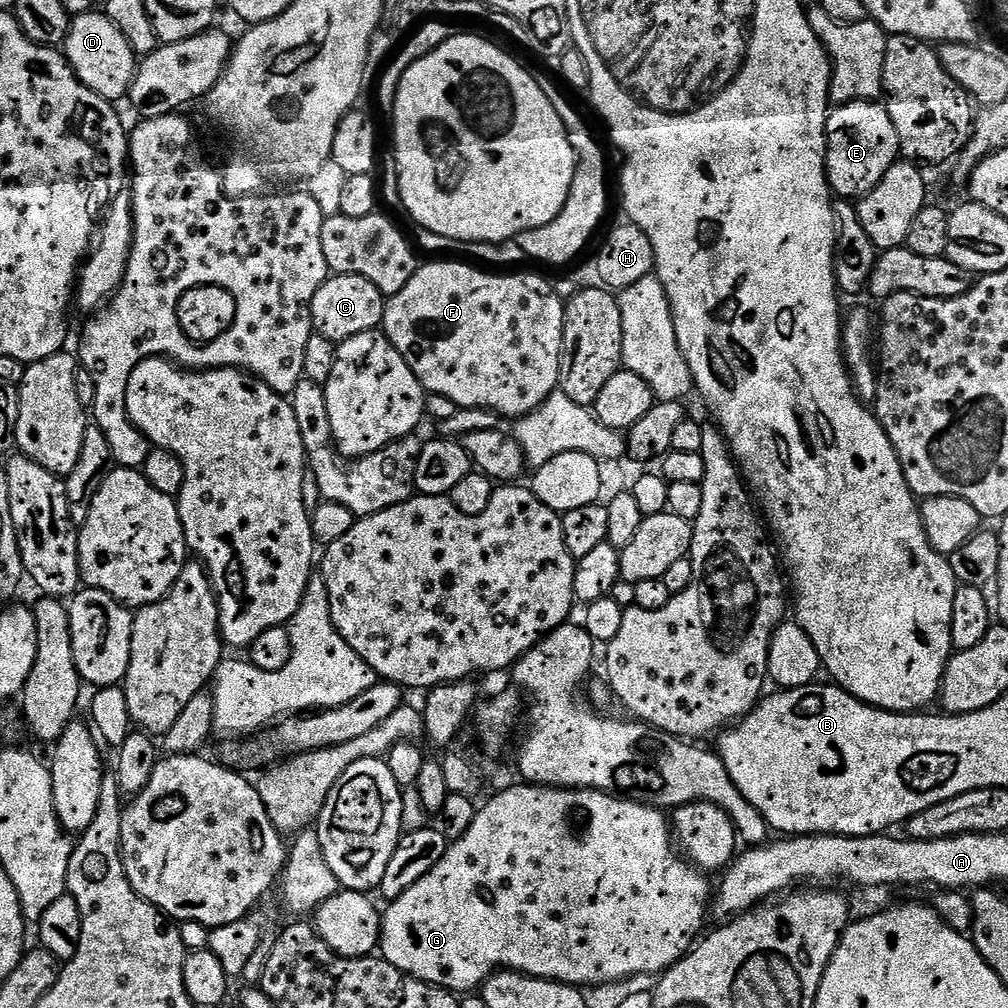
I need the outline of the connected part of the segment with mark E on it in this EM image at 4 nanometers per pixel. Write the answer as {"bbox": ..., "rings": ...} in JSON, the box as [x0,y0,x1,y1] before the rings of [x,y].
{"bbox":[828,100,900,198],"rings":[[[855,100],[849,104],[833,107],[828,113],[828,186],[840,198],[859,198],[865,196],[882,176],[890,170],[892,164],[897,163],[900,156],[900,139],[898,130],[894,130],[894,122],[890,118],[887,107],[883,103],[871,100]]]}

